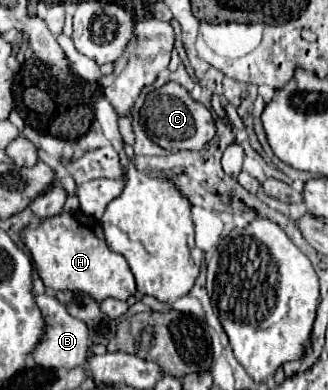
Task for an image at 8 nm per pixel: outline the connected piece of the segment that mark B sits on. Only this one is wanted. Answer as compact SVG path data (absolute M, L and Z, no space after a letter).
M50 293L36 295L36 305L42 311L42 317L44 317L44 323L46 323L46 331L44 331L44 339L38 343L38 347L34 347L30 357L40 367L46 367L46 369L60 369L60 367L74 369L80 363L84 363L86 361L86 353L88 353L88 345L90 345L86 323L82 323L80 319L74 319L66 311L66 307Z

